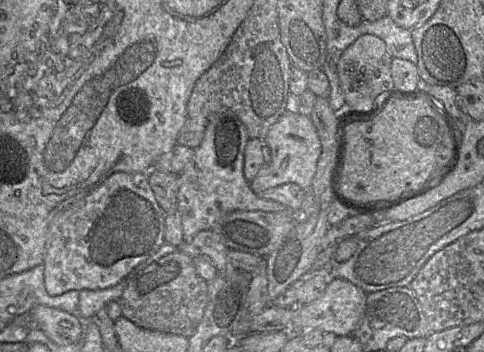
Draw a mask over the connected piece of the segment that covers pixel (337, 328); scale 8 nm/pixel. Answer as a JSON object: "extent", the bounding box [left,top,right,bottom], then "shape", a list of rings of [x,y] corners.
{"extent":[285,277,367,336],"shape":[[[330,277],[323,295],[306,304],[297,304],[294,307],[285,307],[292,309],[292,318],[289,319],[289,328],[286,328],[288,334],[299,333],[302,329],[314,329],[317,328],[322,332],[333,332],[337,336],[351,335],[355,330],[358,322],[364,314],[366,308],[367,293],[361,288],[354,285],[350,281],[340,277]]]}

